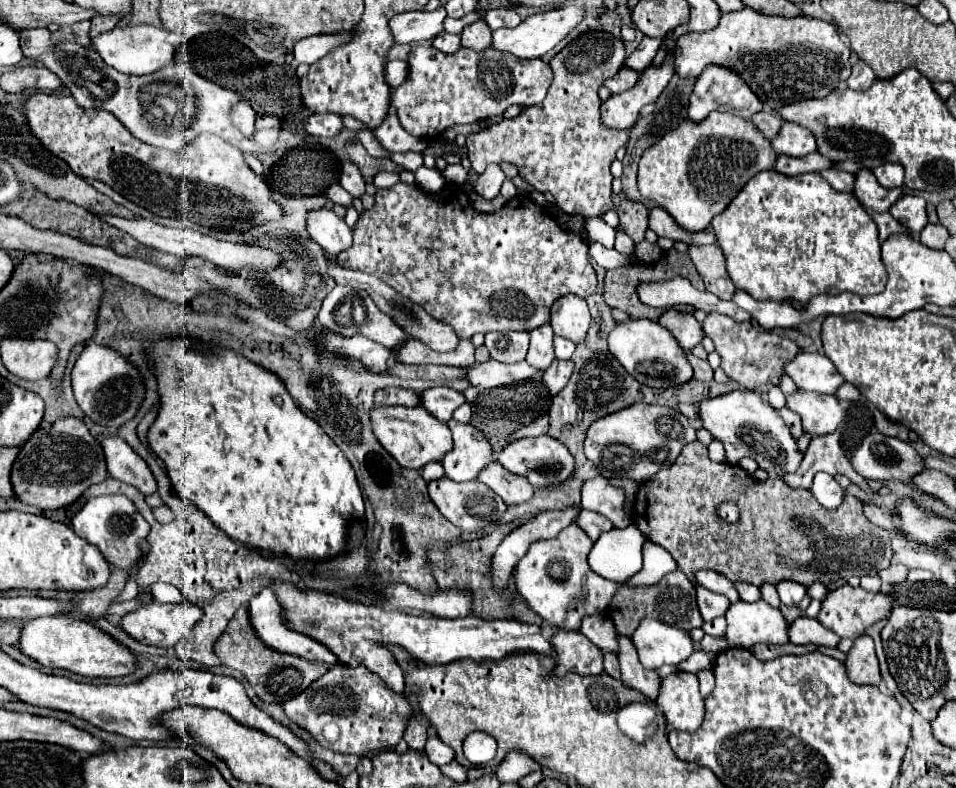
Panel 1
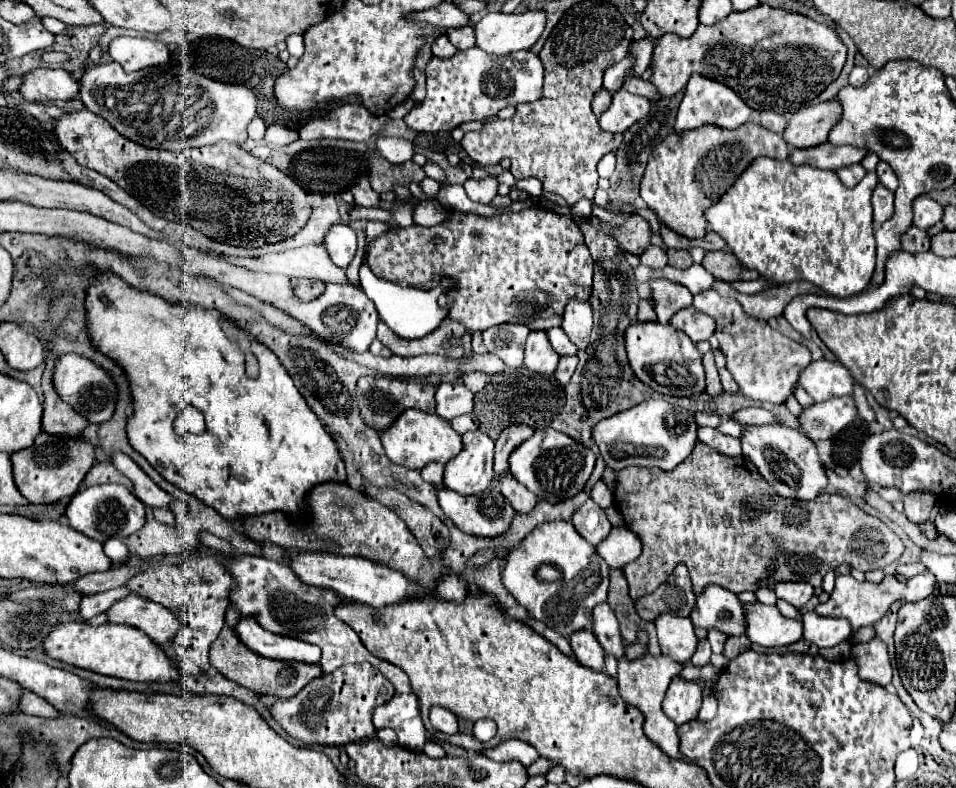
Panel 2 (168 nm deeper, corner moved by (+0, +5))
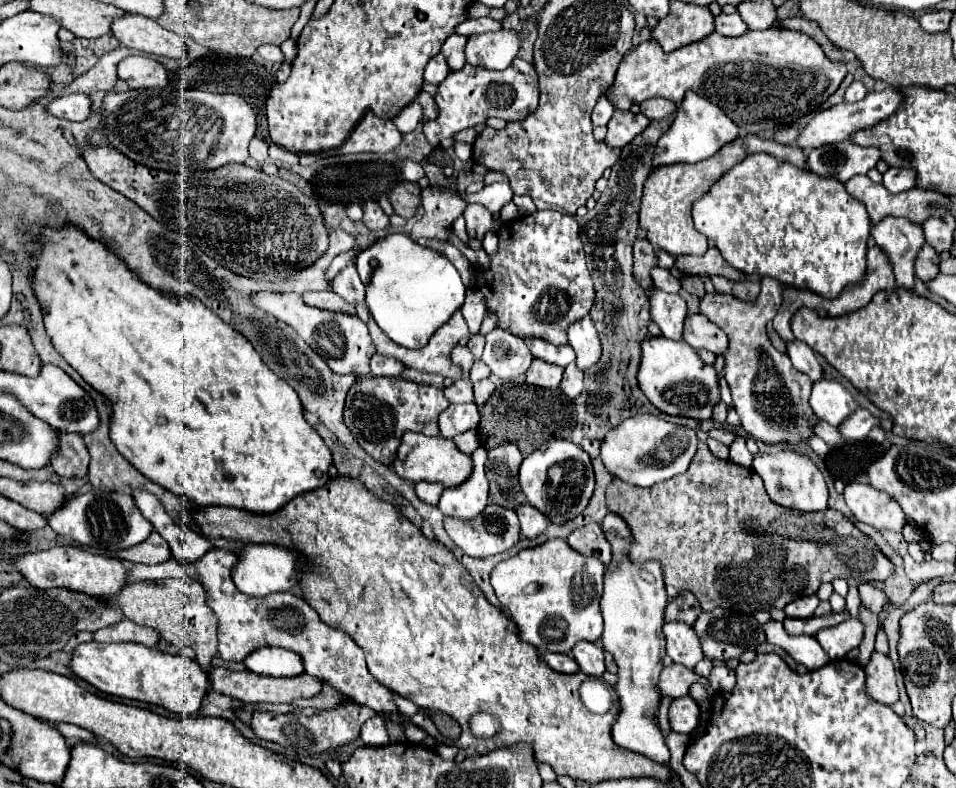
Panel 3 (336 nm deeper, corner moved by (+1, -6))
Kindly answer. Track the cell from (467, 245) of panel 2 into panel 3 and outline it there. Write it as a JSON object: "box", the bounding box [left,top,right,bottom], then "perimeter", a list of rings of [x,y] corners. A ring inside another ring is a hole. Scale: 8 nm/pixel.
{"box":[476,211,594,345],"perimeter":[[[536,211],[532,215],[526,215],[518,221],[514,221],[514,227],[502,227],[500,229],[500,251],[498,255],[492,255],[490,257],[490,267],[484,269],[484,271],[478,271],[476,273],[476,279],[480,283],[480,287],[484,287],[484,297],[486,297],[486,303],[488,303],[488,311],[496,313],[498,317],[498,327],[502,329],[508,329],[512,331],[514,335],[532,335],[532,337],[540,337],[540,339],[546,339],[554,345],[566,345],[568,343],[568,337],[566,337],[566,329],[580,321],[584,315],[588,315],[592,303],[594,303],[594,285],[592,285],[592,277],[590,277],[590,271],[586,267],[586,261],[584,261],[584,247],[582,247],[582,239],[580,239],[580,225],[576,221],[576,217],[572,215],[564,215],[560,211]]]}

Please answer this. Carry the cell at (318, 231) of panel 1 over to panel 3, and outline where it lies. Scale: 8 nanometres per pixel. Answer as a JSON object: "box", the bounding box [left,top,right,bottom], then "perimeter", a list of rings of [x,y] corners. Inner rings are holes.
{"box":[332,265,364,303],"perimeter":[[[348,265],[344,271],[340,271],[332,281],[332,291],[340,295],[346,303],[364,303],[364,285],[358,277],[358,271],[354,265]]]}

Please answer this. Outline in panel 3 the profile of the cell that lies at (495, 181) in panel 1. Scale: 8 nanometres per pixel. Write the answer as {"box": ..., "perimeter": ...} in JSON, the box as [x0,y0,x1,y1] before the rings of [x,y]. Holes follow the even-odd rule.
{"box":[464,205,492,241],"perimeter":[[[468,205],[464,211],[464,219],[466,219],[466,231],[470,239],[478,239],[482,241],[484,235],[492,229],[492,213],[482,207],[482,205]]]}

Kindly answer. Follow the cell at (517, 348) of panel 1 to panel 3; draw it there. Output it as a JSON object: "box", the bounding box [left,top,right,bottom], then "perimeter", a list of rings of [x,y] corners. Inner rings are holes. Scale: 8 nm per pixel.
{"box":[482,329,532,381],"perimeter":[[[494,329],[486,335],[482,361],[496,377],[504,381],[516,381],[528,371],[532,355],[520,337],[506,329]]]}

